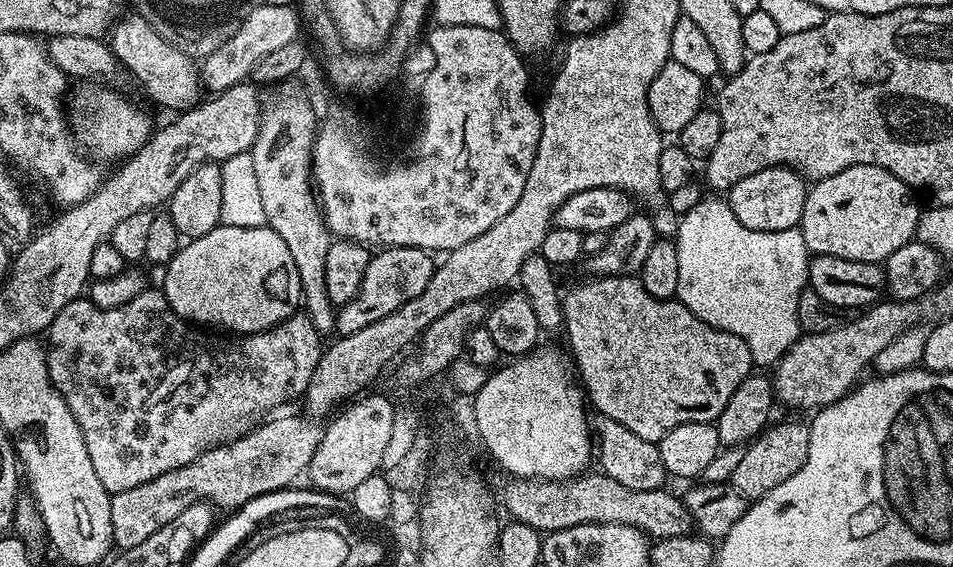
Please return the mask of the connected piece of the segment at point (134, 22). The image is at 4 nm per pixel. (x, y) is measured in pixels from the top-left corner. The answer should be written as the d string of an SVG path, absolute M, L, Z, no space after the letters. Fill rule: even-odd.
M137 14L128 15L110 32L111 50L126 72L148 91L150 99L157 100L164 108L173 108L173 113L195 108L202 99L202 81L197 61L168 42L146 18Z

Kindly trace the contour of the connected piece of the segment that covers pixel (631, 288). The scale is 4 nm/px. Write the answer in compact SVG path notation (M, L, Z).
M593 276L584 278L581 284L576 284L569 292L565 291L563 293L562 307L564 309L562 332L563 335L568 335L569 349L567 348L567 351L570 353L570 360L575 371L578 373L579 383L586 393L587 403L597 413L620 422L622 426L626 426L634 434L638 434L639 438L658 442L663 436L670 434L670 430L674 430L674 426L682 426L686 422L702 422L703 424L715 422L726 407L726 402L730 402L734 390L738 390L738 386L746 377L753 375L754 365L750 358L750 346L746 346L746 342L742 342L742 338L702 322L702 318L695 316L685 304L680 303L679 299L659 300L654 298L654 294L646 294L642 282L636 276Z

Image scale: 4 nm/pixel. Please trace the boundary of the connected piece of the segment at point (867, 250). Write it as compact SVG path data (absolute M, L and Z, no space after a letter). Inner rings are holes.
M869 164L850 166L846 170L838 170L838 174L830 174L830 178L815 181L809 187L798 227L812 256L837 256L850 258L854 262L883 265L890 254L894 254L894 250L906 246L917 235L922 208L916 205L915 199L917 197L912 189L894 178L890 170L882 170L882 166Z

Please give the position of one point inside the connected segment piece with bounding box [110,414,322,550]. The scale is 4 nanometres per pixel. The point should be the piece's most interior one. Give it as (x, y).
(270, 457)

